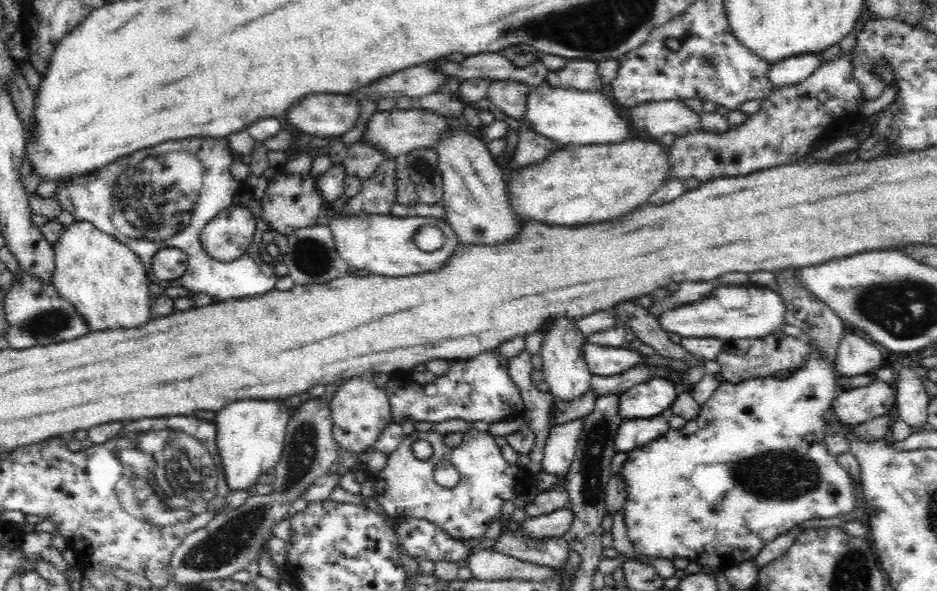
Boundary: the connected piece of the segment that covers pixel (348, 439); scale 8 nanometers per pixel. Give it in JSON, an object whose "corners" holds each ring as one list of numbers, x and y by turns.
{"corners":[[355,375,342,382,329,403,332,421,332,436,340,452,364,454,372,446,378,435,390,423,389,399,385,391,373,385,369,376]]}

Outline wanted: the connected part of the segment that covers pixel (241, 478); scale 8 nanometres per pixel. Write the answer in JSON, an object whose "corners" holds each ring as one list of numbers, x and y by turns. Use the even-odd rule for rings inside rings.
{"corners":[[271,398,269,401,246,399,232,402,216,412,217,447,231,492,249,488,280,460,286,428,294,410,295,407,290,407,285,399]]}

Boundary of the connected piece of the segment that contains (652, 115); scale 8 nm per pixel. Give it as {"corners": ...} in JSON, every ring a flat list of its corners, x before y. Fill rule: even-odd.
{"corners":[[683,101,643,103,630,108,630,122,634,128,644,130,648,136,659,138,664,134,676,137,692,131,704,131,701,116]]}

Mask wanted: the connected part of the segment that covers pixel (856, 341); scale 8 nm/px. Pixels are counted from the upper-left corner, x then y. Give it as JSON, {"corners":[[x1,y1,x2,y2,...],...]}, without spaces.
{"corners":[[849,333,839,342,835,368,842,375,852,377,874,373,881,362,882,355,878,347,858,335]]}

